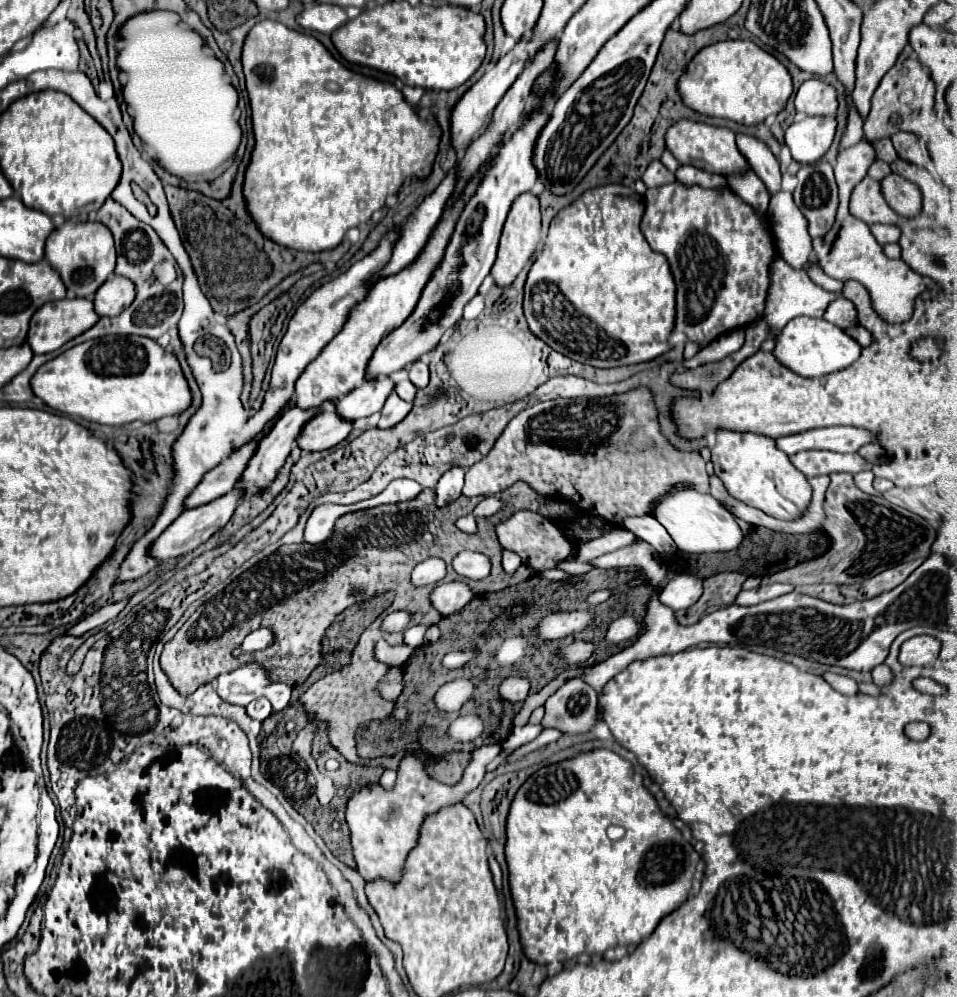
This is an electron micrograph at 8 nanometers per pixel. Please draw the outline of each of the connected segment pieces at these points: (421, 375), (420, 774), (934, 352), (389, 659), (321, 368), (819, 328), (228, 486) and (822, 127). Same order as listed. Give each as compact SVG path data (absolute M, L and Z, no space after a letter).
M415 361L411 365L411 369L409 369L409 379L413 381L413 385L417 389L427 387L427 383L429 383L429 367L425 363L421 363L421 361Z
M481 745L471 751L471 761L465 769L465 777L457 785L443 785L425 773L427 761L417 757L413 751L405 753L399 761L397 781L393 789L383 789L381 783L369 783L361 787L349 801L345 819L351 833L353 857L357 863L357 871L365 881L375 877L383 877L389 881L399 881L401 867L405 863L407 853L415 847L419 827L427 813L435 813L445 805L459 803L471 789L475 789L483 777L485 767L501 753L501 745Z
M921 337L921 341L917 341L917 345L913 345L911 349L911 357L919 363L933 361L939 355L941 355L941 349L937 349L937 341L933 341L933 337Z
M377 641L377 659L387 665L405 665L405 661L411 653L413 653L413 649L409 645L391 647L385 641Z
M473 181L473 185L465 189L465 197L461 197L461 201L457 201L457 205L449 209L449 213L443 213L443 219L433 229L433 235L429 237L427 245L419 253L419 259L413 265L399 271L397 275L389 275L377 281L371 287L369 297L365 297L365 301L361 301L361 305L357 305L353 313L349 313L349 321L345 321L345 329L341 329L341 333L337 333L337 337L333 337L333 341L329 341L329 345L321 349L317 361L313 361L313 365L309 365L309 369L305 369L305 373L297 379L295 385L297 407L301 409L319 407L329 399L341 399L363 383L369 357L373 357L373 349L377 349L381 339L389 335L393 329L397 329L397 325L401 325L401 321L405 321L409 313L413 313L413 305L417 305L417 297L421 297L421 289L425 289L425 281L429 281L429 273L437 269L441 257L445 255L445 245L449 245L449 237L453 235L453 225L457 223L457 217L461 215L465 201L469 201L469 197L475 191L477 191L477 181Z
M795 317L783 327L773 353L785 367L789 367L797 375L823 377L853 365L861 357L861 345L853 337L849 337L841 327L825 319Z
M261 437L257 441L251 441L249 445L243 445L241 449L237 449L237 453L227 455L217 467L213 467L197 485L197 489L187 497L185 507L191 509L191 507L205 505L231 491L237 485L237 477L241 477L241 473L245 471L245 465L249 463L249 457L253 457L259 443Z
M797 113L794 122L785 131L785 145L797 163L815 163L829 149L835 135L835 117L813 117Z

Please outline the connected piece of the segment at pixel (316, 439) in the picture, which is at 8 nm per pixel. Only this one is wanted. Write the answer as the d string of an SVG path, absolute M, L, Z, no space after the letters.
M321 411L303 427L297 445L303 451L325 451L345 441L351 429L353 421L337 417L337 411Z

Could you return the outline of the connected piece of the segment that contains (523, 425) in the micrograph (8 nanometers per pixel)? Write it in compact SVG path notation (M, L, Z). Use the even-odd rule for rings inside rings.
M643 387L597 399L551 399L523 409L509 421L491 453L467 469L463 495L494 495L517 481L523 481L529 483L537 495L567 501L583 515L601 517L605 521L623 521L623 517L651 515L651 505L679 483L687 483L700 493L709 493L709 475L705 466L699 453L677 451L661 437L651 391Z

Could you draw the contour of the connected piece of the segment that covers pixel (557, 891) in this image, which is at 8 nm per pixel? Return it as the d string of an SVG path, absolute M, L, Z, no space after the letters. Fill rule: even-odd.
M593 749L593 751L583 751L571 759L559 761L555 765L541 767L519 787L519 791L515 793L515 799L511 801L511 809L507 815L505 861L509 867L509 887L511 887L511 897L513 897L513 905L515 905L515 913L517 913L517 929L521 935L523 953L527 955L529 961L533 961L537 965L549 965L555 961L557 963L569 961L569 959L577 957L579 953L603 955L607 949L613 949L619 945L623 945L623 947L627 947L629 943L639 945L643 939L647 939L653 933L653 929L657 927L661 917L675 911L687 899L689 889L691 889L691 879L693 879L695 867L699 863L699 853L693 851L693 847L687 841L683 841L681 833L659 813L657 801L643 787L641 775L633 773L633 767L627 759L615 755L609 749ZM613 823L623 825L627 829L627 833L621 841L611 841L605 833L605 829Z

